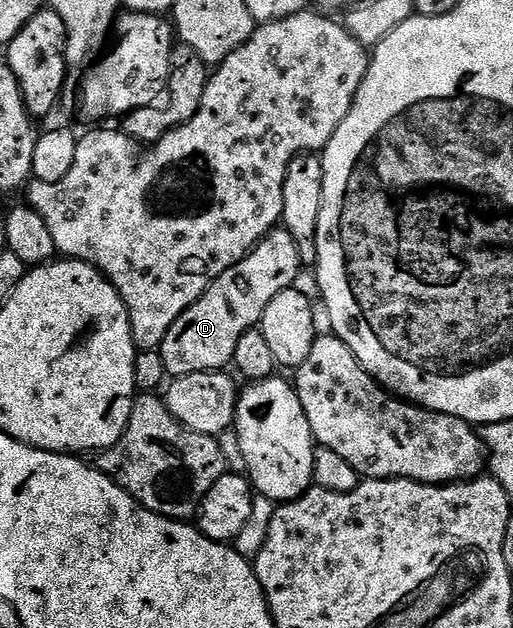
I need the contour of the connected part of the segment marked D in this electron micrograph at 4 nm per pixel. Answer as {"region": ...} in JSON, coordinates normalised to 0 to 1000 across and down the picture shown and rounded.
{"region":[[[550,360],[530,363],[497,390],[495,401],[485,403],[446,430],[439,430],[439,436],[431,436],[431,443],[411,451],[407,462],[400,462],[400,468],[384,481],[376,481],[376,487],[368,487],[368,494],[361,494],[361,500],[353,500],[345,513],[337,513],[329,532],[322,532],[318,549],[306,556],[322,576],[327,600],[339,602],[386,592],[425,592],[441,588],[456,575],[462,545],[470,545],[470,532],[478,532],[511,511],[517,487],[524,487],[524,481],[532,481],[532,475],[540,475],[548,462],[577,457],[575,444],[583,439],[583,427],[591,425],[591,412],[583,408],[583,393],[571,373],[563,373]]]}

